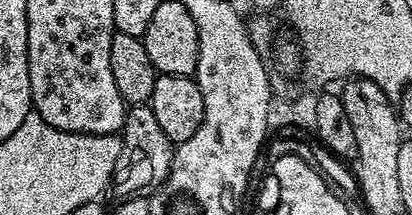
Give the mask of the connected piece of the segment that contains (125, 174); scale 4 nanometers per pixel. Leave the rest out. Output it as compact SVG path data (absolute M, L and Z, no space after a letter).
M148 103L143 105L129 105L125 111L125 125L119 136L121 150L119 159L113 168L111 193L121 197L117 199L137 199L142 195L152 194L169 177L175 142L167 139L167 131L159 127L155 119L155 111Z

